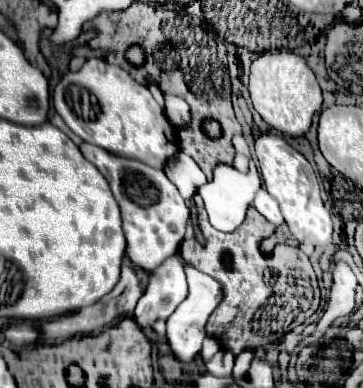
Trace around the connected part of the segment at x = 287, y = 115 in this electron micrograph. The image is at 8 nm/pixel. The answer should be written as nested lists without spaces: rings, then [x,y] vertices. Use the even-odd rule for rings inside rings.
[[[272,52],[256,58],[250,66],[250,100],[254,110],[262,116],[262,120],[288,136],[304,136],[310,130],[312,116],[322,106],[322,90],[316,82],[314,72],[308,68],[306,60],[294,52]],[[256,96],[278,96],[256,100]]]

